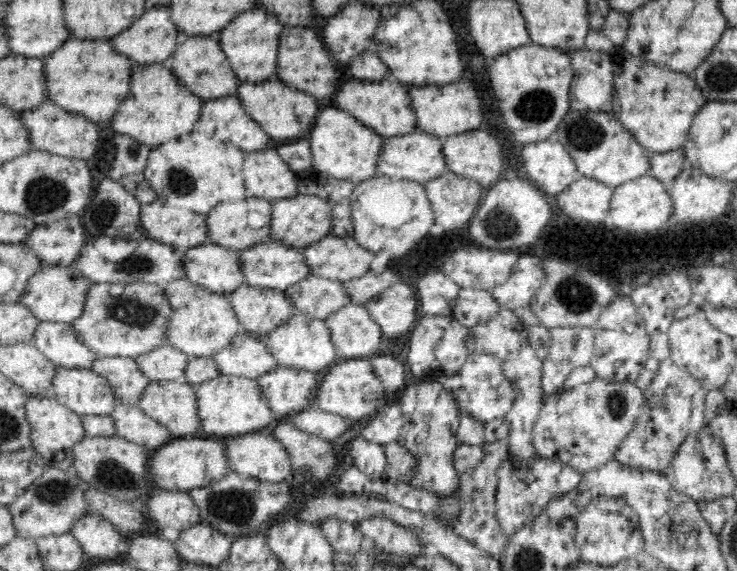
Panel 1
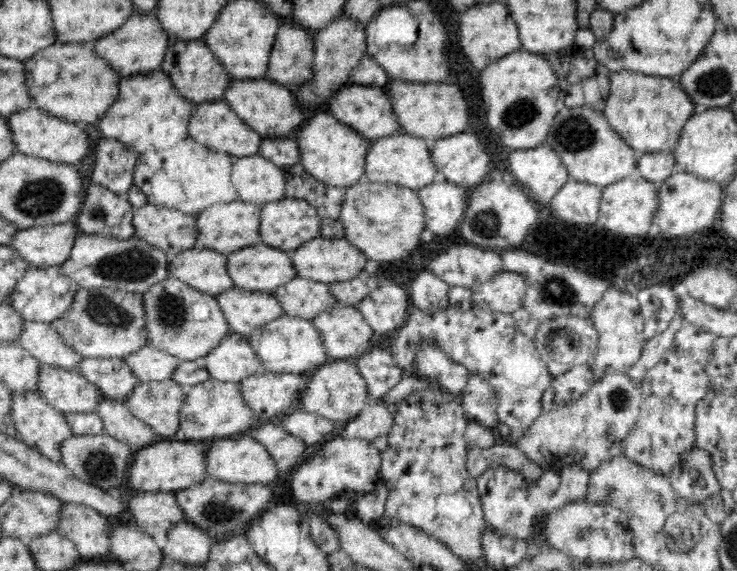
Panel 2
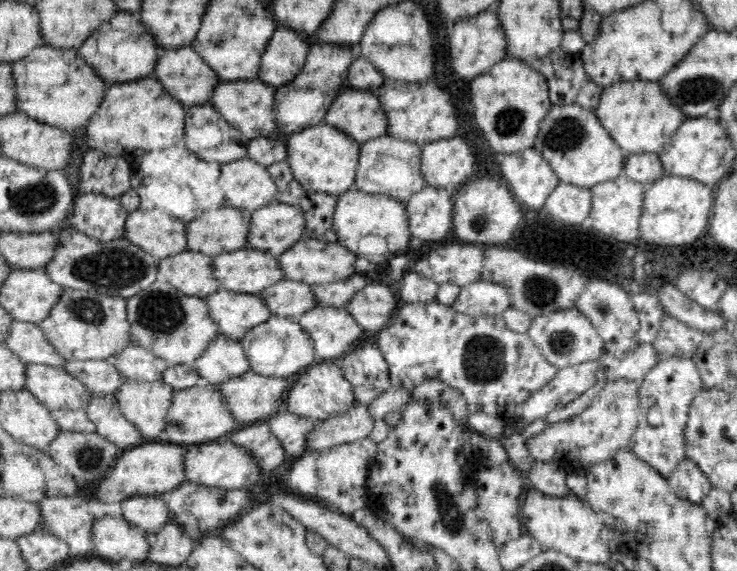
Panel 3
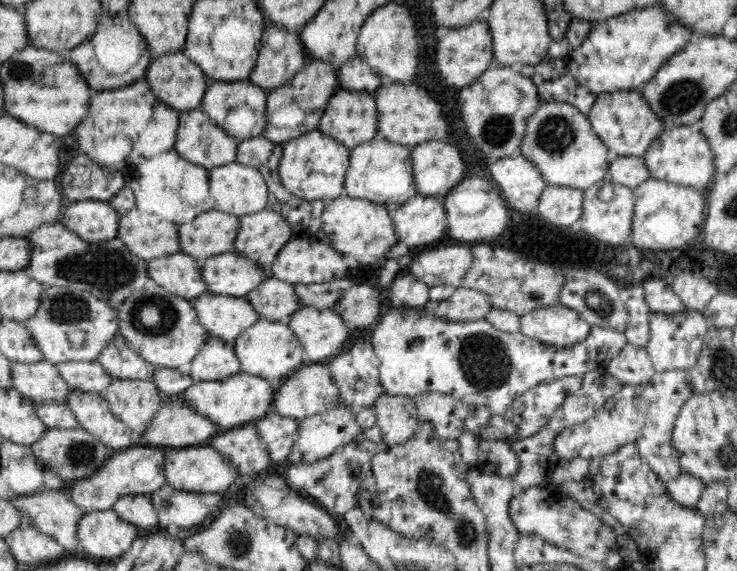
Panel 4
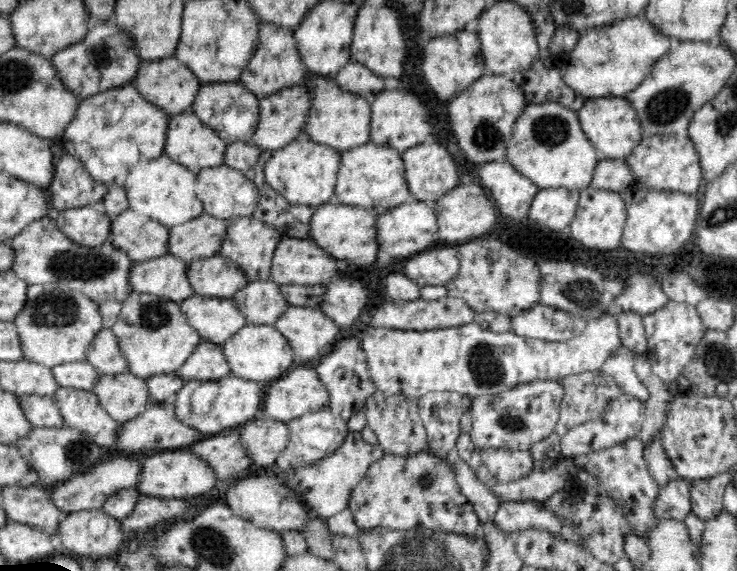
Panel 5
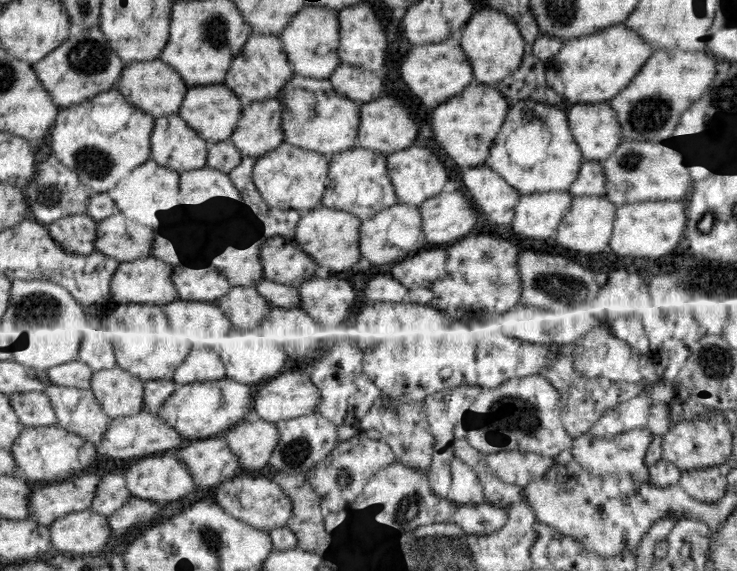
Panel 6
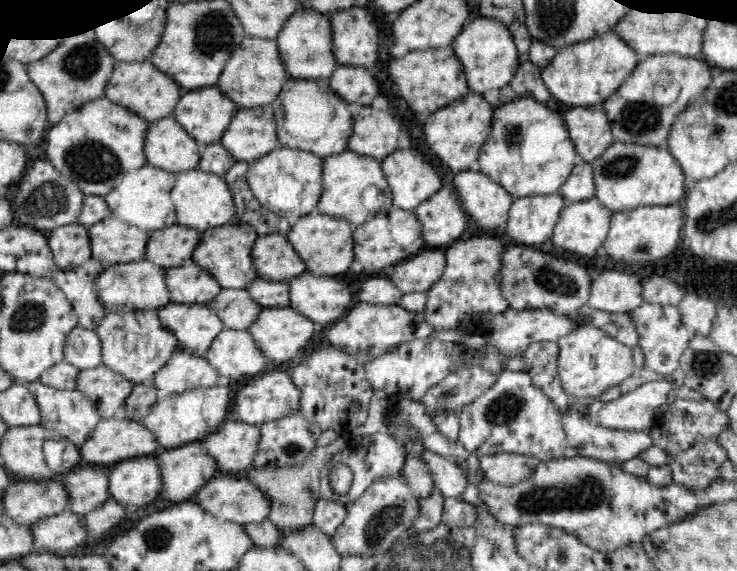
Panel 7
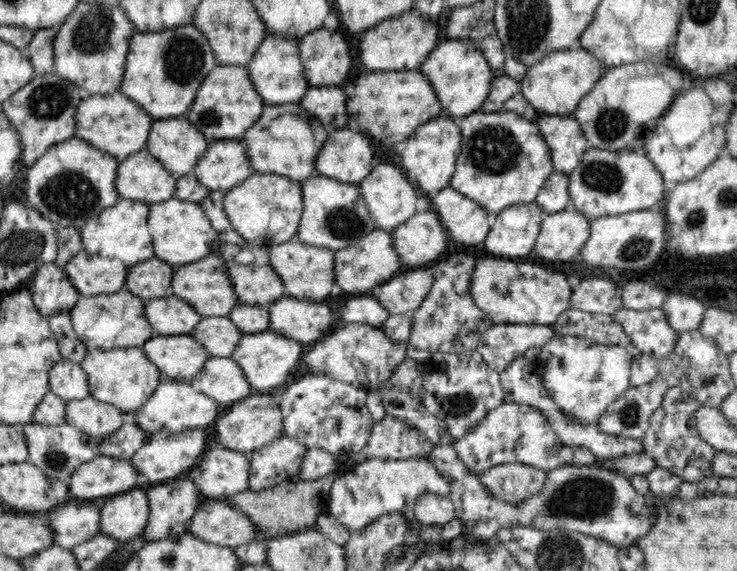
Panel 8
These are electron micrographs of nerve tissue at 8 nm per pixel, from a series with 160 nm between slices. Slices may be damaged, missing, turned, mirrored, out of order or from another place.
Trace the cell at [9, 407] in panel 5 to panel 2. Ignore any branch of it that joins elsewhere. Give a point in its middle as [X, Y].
[43, 429]

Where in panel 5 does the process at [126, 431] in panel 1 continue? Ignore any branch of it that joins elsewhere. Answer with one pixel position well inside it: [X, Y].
[81, 410]

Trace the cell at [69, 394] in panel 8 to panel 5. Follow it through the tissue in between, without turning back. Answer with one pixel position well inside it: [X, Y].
[104, 354]

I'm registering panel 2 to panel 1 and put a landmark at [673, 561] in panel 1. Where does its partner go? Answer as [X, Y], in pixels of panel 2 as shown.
[673, 561]

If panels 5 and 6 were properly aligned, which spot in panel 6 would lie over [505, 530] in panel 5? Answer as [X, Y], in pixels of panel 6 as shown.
[509, 530]

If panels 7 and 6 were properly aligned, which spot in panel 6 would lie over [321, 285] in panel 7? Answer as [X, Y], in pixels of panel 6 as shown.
[317, 285]

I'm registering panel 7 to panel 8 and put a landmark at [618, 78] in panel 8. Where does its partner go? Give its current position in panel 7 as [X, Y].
[636, 74]

